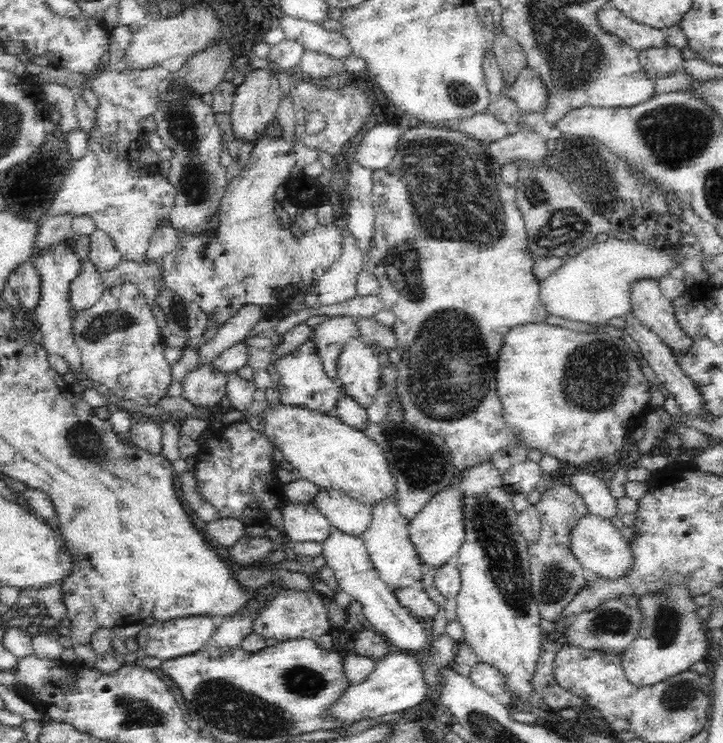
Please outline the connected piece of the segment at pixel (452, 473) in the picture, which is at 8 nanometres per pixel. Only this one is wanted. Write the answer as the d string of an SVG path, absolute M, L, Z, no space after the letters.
M392 419L369 423L363 431L366 436L382 446L383 453L387 456L388 464L396 477L396 487L398 487L396 505L406 520L411 521L432 496L443 486L457 479L458 470L452 464L451 452L445 440L432 431L422 430L408 421L396 422Z

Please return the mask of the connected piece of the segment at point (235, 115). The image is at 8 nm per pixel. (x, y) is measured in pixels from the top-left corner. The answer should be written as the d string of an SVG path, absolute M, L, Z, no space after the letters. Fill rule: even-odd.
M251 68L244 75L242 84L238 85L231 109L232 129L234 135L241 140L257 140L268 124L277 118L282 96L277 73L270 68Z

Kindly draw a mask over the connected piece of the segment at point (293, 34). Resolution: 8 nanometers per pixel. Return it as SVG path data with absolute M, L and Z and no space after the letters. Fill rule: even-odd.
M285 15L278 21L286 39L300 41L308 50L318 51L339 59L352 56L350 40L340 31L332 32L317 24L292 18L290 15Z

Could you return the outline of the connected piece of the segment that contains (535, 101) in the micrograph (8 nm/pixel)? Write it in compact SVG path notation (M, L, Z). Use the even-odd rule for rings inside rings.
M528 66L524 67L515 81L511 85L505 86L501 93L510 102L514 102L520 113L523 114L542 112L547 99L546 88L538 75Z

